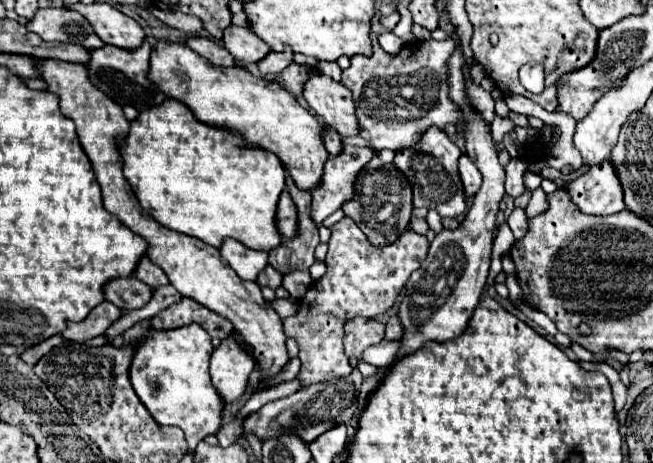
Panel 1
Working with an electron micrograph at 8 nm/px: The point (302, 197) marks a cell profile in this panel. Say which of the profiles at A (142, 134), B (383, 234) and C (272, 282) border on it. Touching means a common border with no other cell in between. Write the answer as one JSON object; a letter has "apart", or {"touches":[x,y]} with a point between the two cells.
{"A":{"touches":[276,247]},"B":"apart","C":{"touches":[275,270]}}

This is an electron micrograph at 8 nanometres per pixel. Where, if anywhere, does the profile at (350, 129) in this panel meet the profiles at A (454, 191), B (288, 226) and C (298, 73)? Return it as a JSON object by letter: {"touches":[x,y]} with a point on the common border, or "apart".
{"A":"apart","B":"apart","C":{"touches":[305,84]}}

